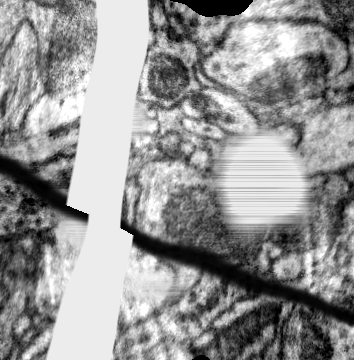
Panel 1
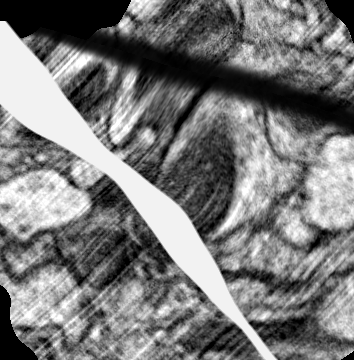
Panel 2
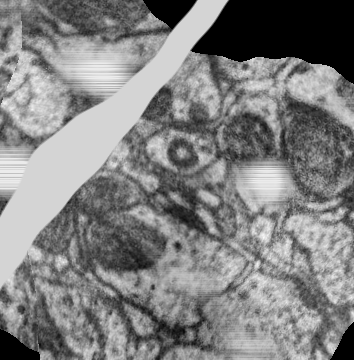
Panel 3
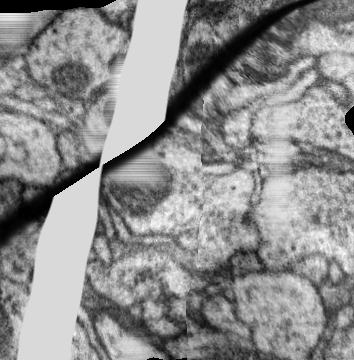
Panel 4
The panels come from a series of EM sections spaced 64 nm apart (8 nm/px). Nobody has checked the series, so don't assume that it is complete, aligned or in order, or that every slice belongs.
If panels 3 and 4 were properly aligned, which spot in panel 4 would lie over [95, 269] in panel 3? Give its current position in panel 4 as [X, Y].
[131, 228]

